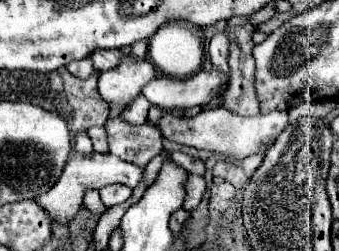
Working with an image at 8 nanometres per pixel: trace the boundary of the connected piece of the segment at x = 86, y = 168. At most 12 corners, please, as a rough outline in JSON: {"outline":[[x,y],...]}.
{"outline":[[72,153],[60,181],[34,201],[68,225],[88,189],[134,189],[144,169],[110,153]]}

